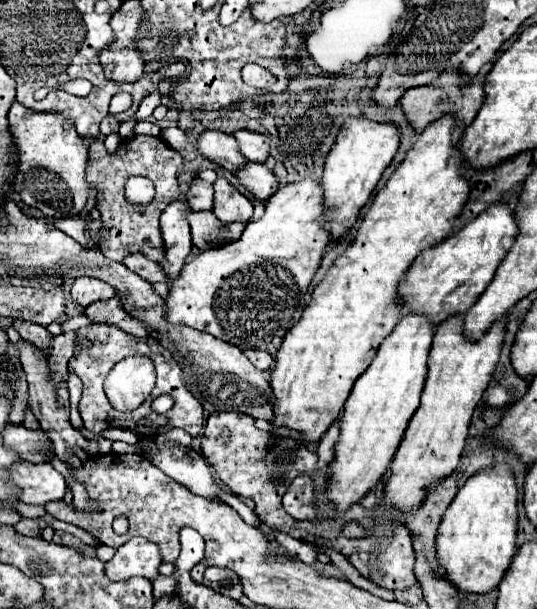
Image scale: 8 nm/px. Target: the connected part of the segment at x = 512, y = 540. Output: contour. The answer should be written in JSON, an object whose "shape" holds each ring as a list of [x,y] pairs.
{"shape":[[[496,465],[470,477],[454,497],[450,507],[446,509],[436,533],[436,559],[442,569],[440,575],[446,577],[456,589],[466,593],[488,593],[496,589],[496,585],[508,571],[508,565],[516,551],[516,525],[518,525],[516,483],[508,465]]]}

